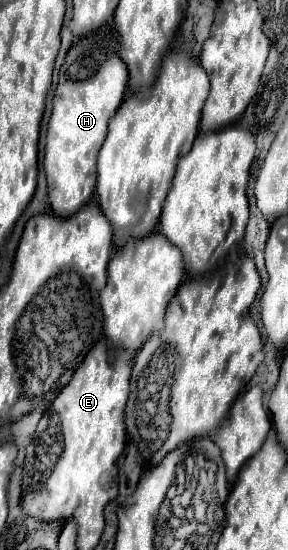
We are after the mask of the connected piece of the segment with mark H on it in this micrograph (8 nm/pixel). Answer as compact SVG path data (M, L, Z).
M110 56L110 60L98 64L98 72L90 72L86 80L66 80L66 76L60 76L62 84L56 86L44 154L48 196L56 216L72 216L94 192L98 152L108 134L108 122L122 104L128 86L128 70L122 68L122 64L118 56Z

